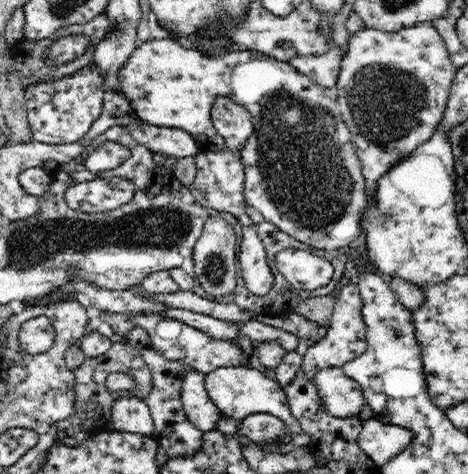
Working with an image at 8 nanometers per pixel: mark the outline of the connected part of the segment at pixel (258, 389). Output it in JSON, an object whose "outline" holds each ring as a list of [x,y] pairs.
{"outline":[[[220,366],[205,376],[205,391],[210,400],[224,417],[236,421],[238,429],[240,424],[256,413],[268,413],[278,417],[288,424],[290,437],[294,437],[294,448],[309,448],[311,438],[302,430],[300,423],[292,415],[284,388],[274,378],[267,377],[265,372],[247,366]]]}

